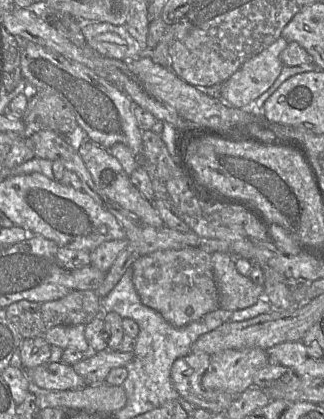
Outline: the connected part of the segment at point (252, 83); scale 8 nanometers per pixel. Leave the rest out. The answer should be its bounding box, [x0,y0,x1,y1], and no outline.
[219,36,288,106]

